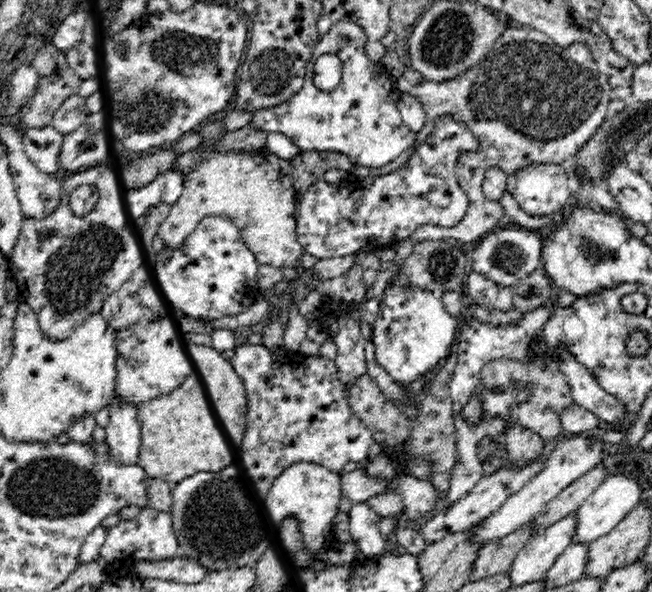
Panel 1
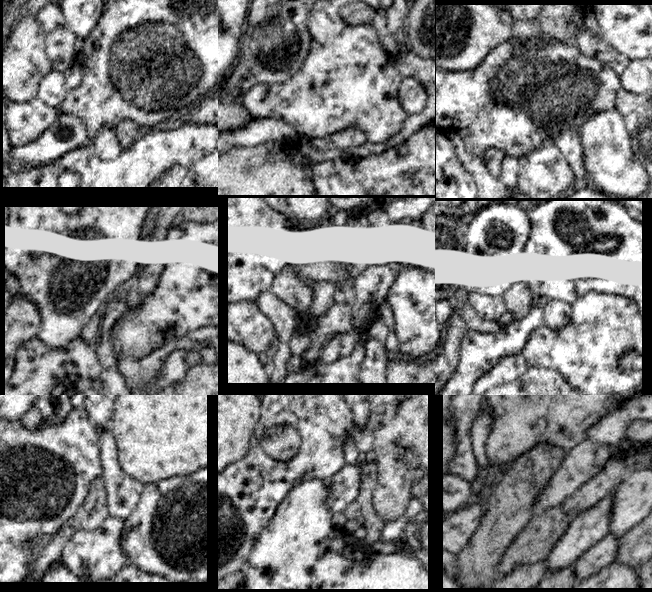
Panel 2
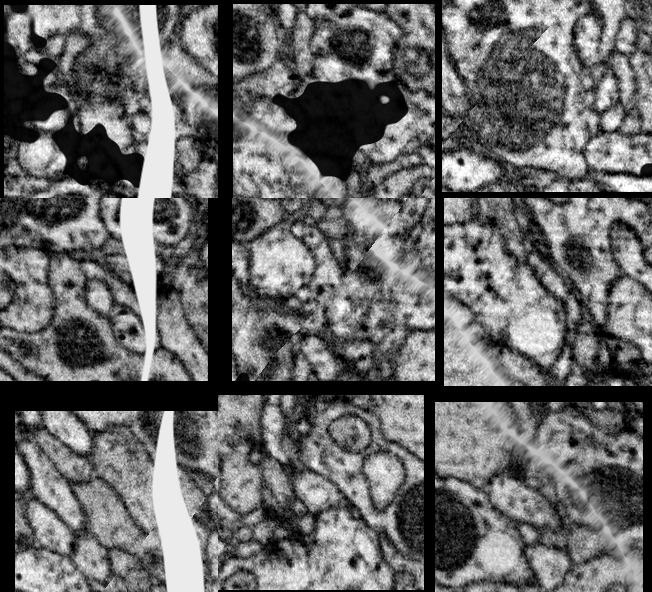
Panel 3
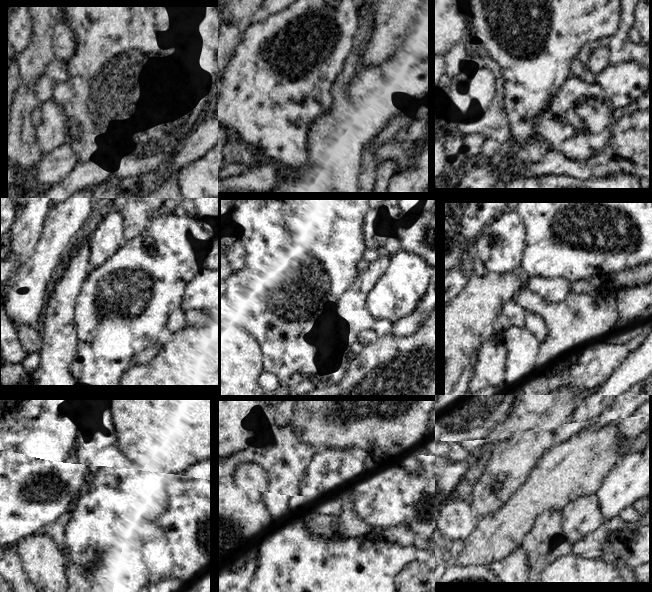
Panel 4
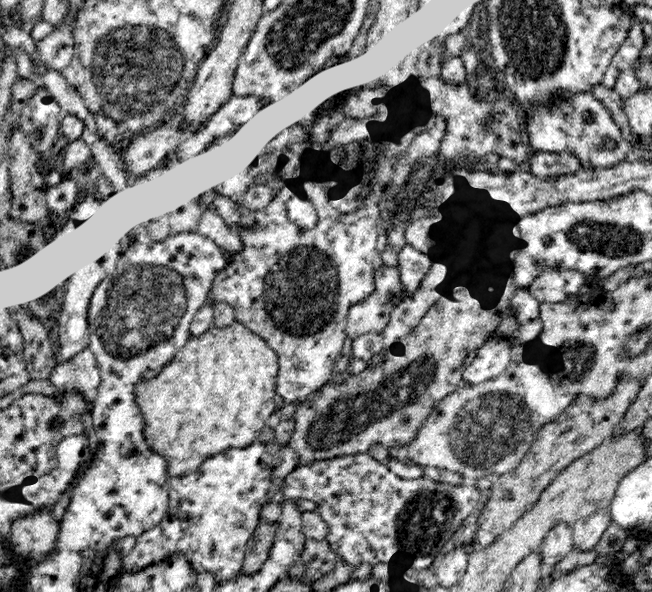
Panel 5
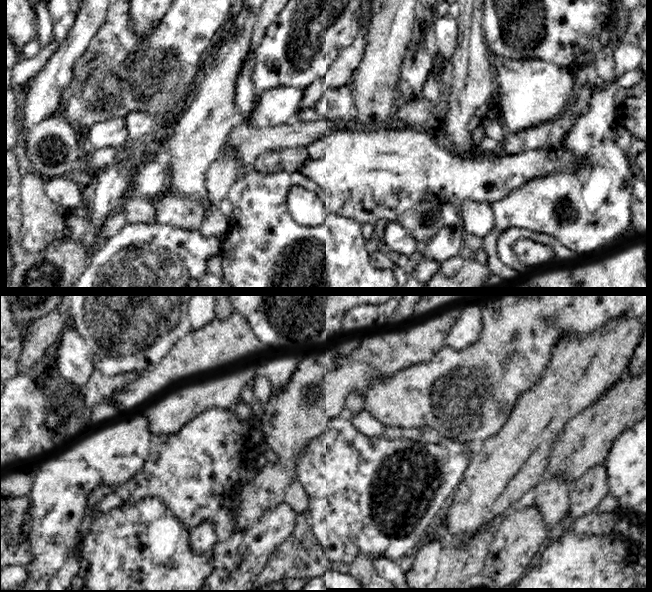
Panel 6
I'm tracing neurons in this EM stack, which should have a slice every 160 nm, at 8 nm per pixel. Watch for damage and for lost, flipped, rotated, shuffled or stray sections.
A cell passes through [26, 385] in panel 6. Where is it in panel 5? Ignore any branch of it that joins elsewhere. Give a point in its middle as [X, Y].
[40, 444]

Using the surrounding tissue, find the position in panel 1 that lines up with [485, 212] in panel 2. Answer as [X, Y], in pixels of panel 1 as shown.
[487, 225]

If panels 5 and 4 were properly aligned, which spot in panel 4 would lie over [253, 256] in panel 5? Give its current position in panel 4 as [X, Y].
[237, 254]

